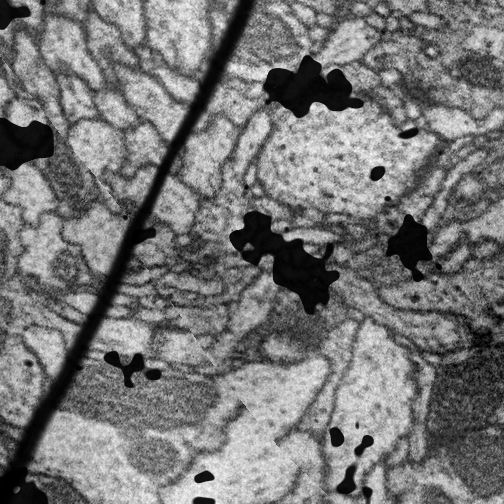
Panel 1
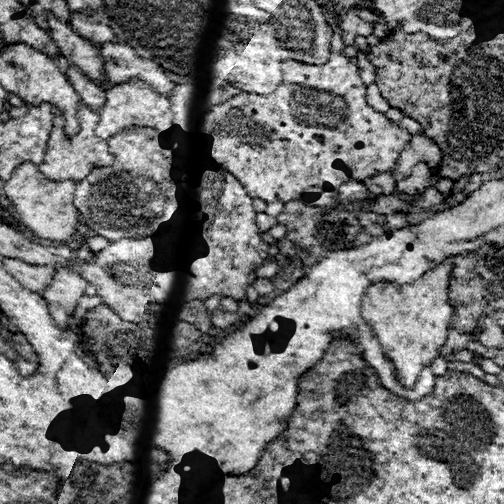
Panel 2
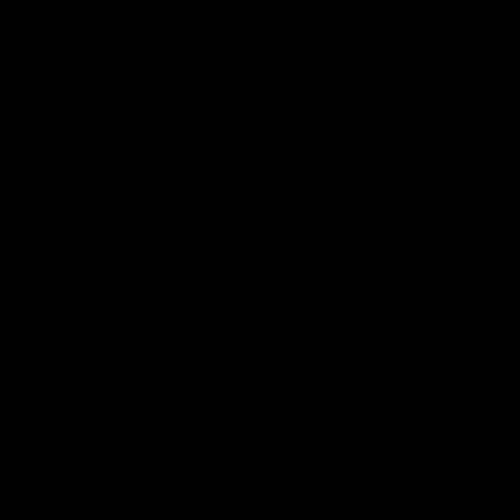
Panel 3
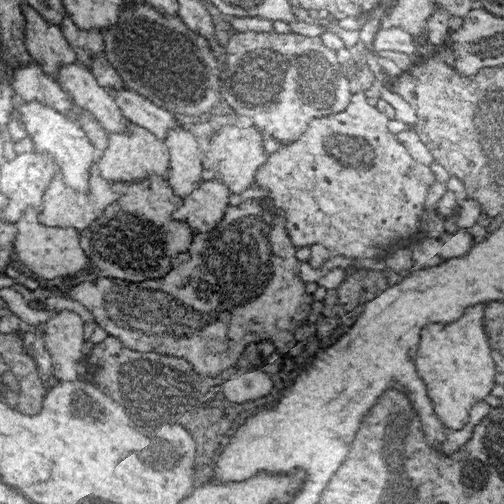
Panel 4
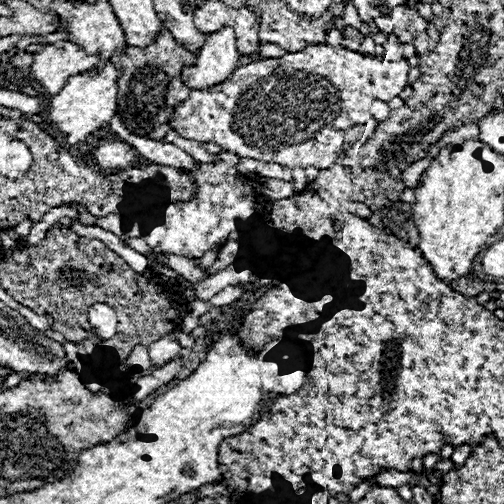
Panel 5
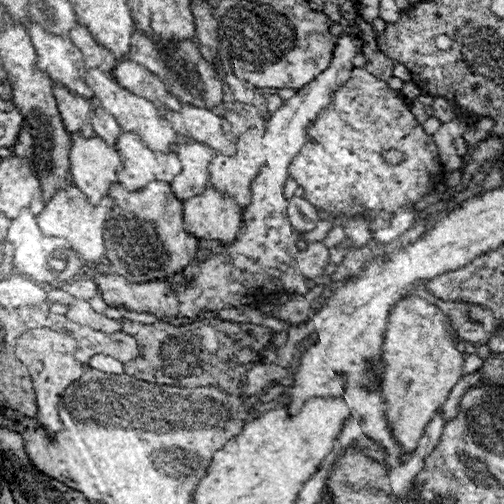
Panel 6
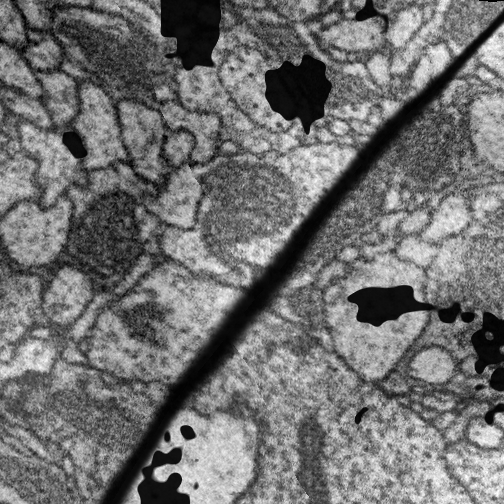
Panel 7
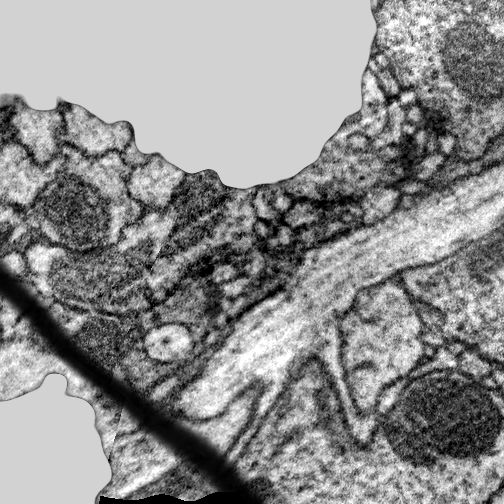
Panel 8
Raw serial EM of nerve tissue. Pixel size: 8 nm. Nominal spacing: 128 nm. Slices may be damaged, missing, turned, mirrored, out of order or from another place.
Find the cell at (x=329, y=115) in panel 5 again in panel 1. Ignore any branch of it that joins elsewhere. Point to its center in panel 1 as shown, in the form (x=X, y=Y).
(x=334, y=153)

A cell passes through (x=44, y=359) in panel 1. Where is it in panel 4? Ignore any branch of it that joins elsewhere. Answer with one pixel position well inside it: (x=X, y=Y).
(x=64, y=334)

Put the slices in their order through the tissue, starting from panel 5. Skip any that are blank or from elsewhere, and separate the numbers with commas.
5, 7, 2, 4, 8, 6, 1

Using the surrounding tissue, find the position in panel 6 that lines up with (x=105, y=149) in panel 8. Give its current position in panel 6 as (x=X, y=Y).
(x=151, y=172)

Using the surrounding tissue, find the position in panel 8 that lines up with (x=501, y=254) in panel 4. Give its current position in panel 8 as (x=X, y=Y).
(x=439, y=207)

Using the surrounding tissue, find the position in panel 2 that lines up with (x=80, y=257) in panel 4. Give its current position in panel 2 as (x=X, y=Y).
(x=74, y=225)

